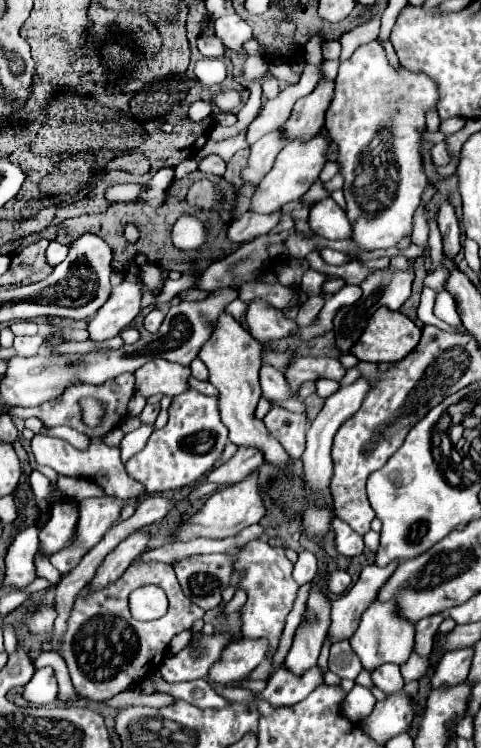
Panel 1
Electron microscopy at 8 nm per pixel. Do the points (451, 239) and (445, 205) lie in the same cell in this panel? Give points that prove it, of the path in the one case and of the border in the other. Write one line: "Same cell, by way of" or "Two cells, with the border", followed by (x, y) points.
Same cell, by way of (454, 228)

